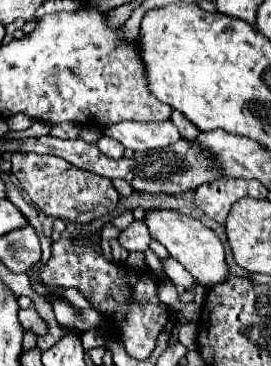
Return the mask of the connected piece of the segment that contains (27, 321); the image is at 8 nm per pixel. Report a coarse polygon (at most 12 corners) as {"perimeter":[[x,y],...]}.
{"perimeter":[[34,308],[18,312],[24,330],[34,330],[38,336],[46,332],[46,324]]}

